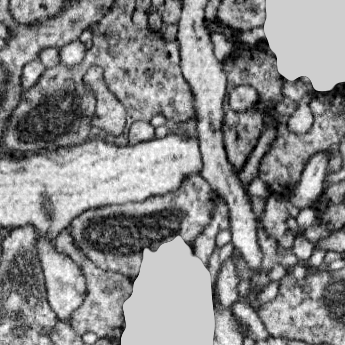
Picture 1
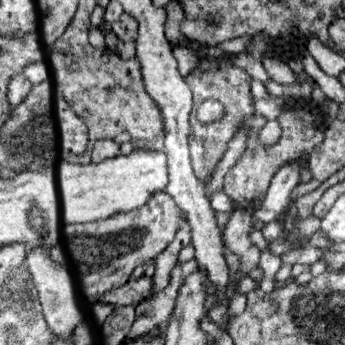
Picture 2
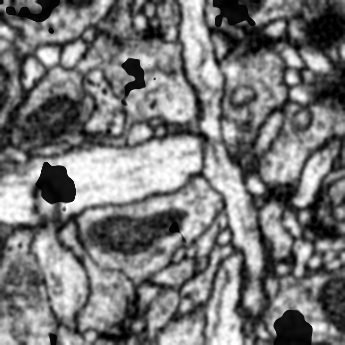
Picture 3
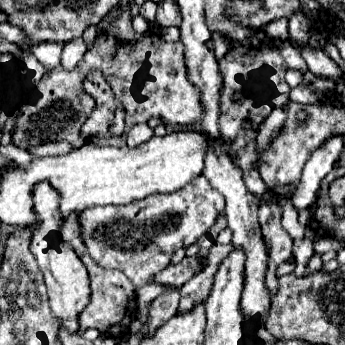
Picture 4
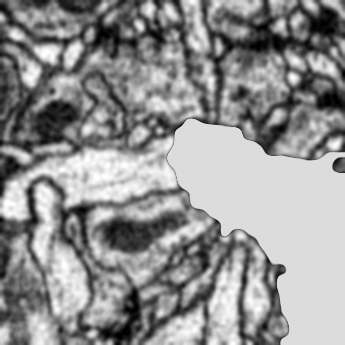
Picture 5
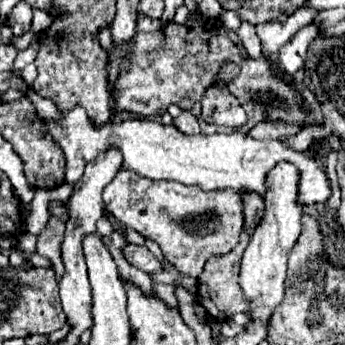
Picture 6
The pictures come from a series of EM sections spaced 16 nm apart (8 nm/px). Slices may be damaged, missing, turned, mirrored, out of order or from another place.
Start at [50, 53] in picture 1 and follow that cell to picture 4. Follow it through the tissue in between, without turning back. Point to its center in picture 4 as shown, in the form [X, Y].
[50, 54]

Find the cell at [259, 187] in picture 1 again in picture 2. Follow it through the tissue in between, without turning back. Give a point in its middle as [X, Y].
[221, 202]

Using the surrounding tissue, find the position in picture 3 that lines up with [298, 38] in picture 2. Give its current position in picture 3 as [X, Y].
[334, 25]

